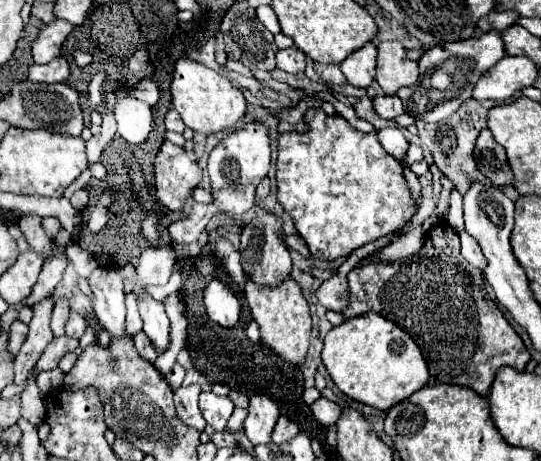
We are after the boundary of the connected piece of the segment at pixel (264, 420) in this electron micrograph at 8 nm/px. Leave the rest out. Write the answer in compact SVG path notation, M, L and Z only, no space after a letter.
M264 395L250 397L248 417L244 421L244 433L252 441L252 445L268 445L272 441L272 431L278 417L280 409L276 401Z

